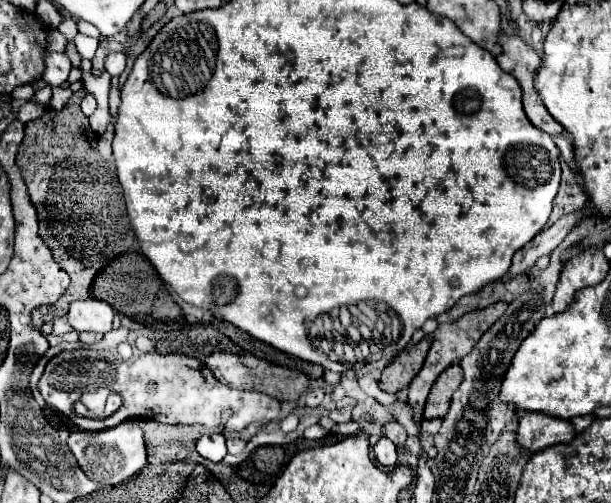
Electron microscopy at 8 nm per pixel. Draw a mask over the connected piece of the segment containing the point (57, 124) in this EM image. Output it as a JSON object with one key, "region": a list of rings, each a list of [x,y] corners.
{"region":[[[80,89],[68,99],[68,103],[60,111],[46,107],[46,111],[38,119],[26,123],[26,135],[20,145],[18,157],[16,157],[22,177],[26,181],[26,187],[28,187],[28,195],[38,211],[40,237],[50,247],[54,259],[62,265],[62,269],[66,269],[66,273],[72,279],[70,289],[64,293],[64,297],[53,305],[41,306],[32,312],[32,323],[36,328],[42,326],[43,320],[66,315],[72,301],[88,299],[96,273],[104,269],[116,255],[126,253],[134,245],[134,239],[136,239],[130,227],[130,221],[128,221],[122,187],[116,177],[116,165],[112,161],[104,161],[102,155],[98,153],[96,149],[98,135],[92,131],[88,117],[80,109],[80,101],[86,93],[88,93],[86,89]]]}

